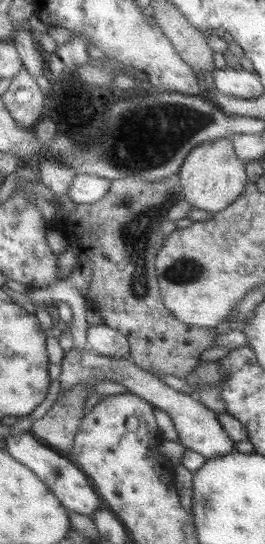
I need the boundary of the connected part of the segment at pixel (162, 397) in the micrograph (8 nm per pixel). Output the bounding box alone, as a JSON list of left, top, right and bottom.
[59,348,235,459]

